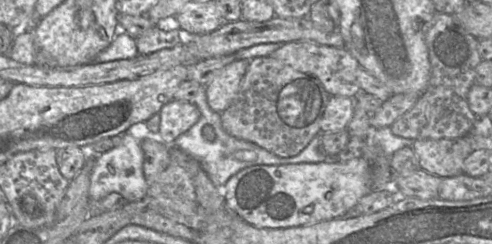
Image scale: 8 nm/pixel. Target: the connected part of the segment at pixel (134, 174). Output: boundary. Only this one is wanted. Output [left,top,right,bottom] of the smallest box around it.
[89,132,149,202]

